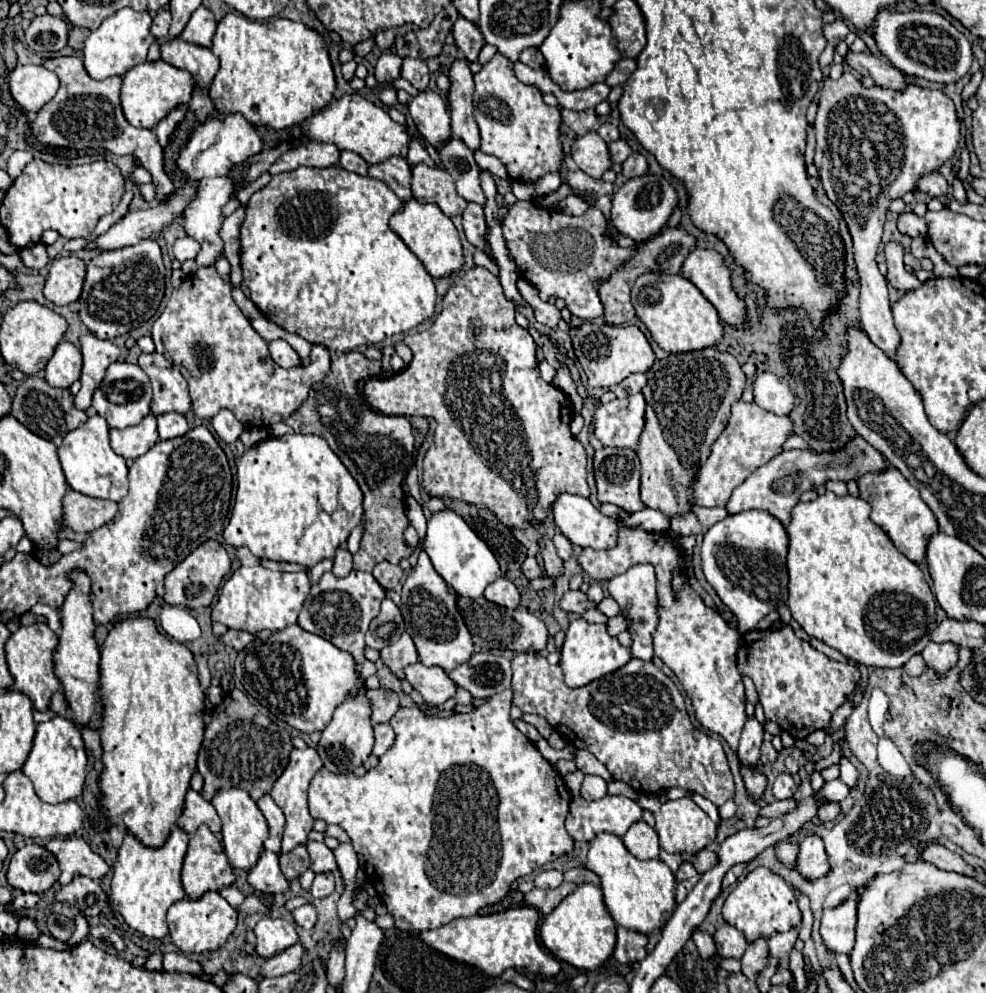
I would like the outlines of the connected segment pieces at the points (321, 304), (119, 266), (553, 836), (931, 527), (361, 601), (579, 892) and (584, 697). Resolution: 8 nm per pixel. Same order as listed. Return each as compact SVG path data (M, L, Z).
M299 166L297 170L273 176L265 188L261 188L259 192L255 192L249 198L245 208L247 208L247 216L245 216L245 222L241 226L243 280L251 292L251 300L259 306L263 316L269 318L271 322L279 324L287 332L295 332L295 334L303 336L305 340L309 340L311 344L323 344L325 348L335 350L335 352L349 352L349 350L355 350L361 346L375 346L393 334L407 332L407 330L419 326L421 322L433 318L435 300L437 300L433 278L429 276L425 266L419 262L419 258L407 248L407 244L389 228L389 218L393 214L401 212L403 202L395 196L395 192L385 182L379 182L375 178L369 178L369 176L359 176L359 174L347 172L345 168L339 168L339 166L329 166L329 168Z
M151 238L119 250L99 252L87 262L87 278L81 292L81 320L101 340L113 340L145 324L159 308L165 292L163 258Z
M503 690L501 694L495 694L493 698L489 698L477 710L467 712L467 714L455 714L451 718L441 718L439 710L435 706L427 706L425 710L419 710L421 712L421 714L417 714L417 716L421 716L419 724L397 724L397 714L395 714L389 720L391 728L395 730L395 742L379 758L379 764L375 768L371 768L365 776L331 774L329 770L321 768L315 774L315 778L311 780L311 786L309 786L309 812L311 812L311 816L321 818L327 824L337 824L349 834L355 852L365 858L367 882L375 888L381 902L393 914L395 926L399 930L413 930L413 932L433 930L433 928L445 926L447 922L451 922L459 916L461 918L475 916L481 908L497 904L509 892L509 888L515 880L531 874L533 870L541 868L543 864L553 862L561 854L569 854L573 850L573 838L565 830L565 818L569 814L569 804L571 804L569 790L567 790L563 778L559 776L559 772L541 756L541 752L535 748L535 744L513 726L513 722L509 718L509 710L511 710L511 690Z
M887 468L881 474L867 474L859 480L859 494L867 504L871 504L871 520L883 528L895 548L915 564L925 562L929 538L939 532L939 526L935 514L921 500L919 492L907 482L907 478L903 478L897 468Z
M351 570L349 576L337 578L333 572L325 572L319 584L311 586L311 592L303 604L299 614L299 626L307 632L313 632L331 644L339 646L353 654L355 662L363 662L365 648L365 632L369 622L379 614L381 600L387 596L383 586L373 578L371 572Z
M583 884L543 918L539 938L553 956L573 964L579 970L593 970L613 954L615 928L617 926L605 908L601 888L595 884Z
M517 654L517 656L513 658L513 686L511 686L511 688L513 688L513 706L521 708L521 712L529 712L529 714L543 716L543 718L545 718L545 720L547 720L571 746L575 746L575 748L585 748L585 750L593 752L595 758L597 758L601 764L607 766L607 770L611 772L611 776L613 776L615 780L621 780L621 782L629 784L631 788L635 788L635 790L641 792L641 794L659 794L659 792L665 790L665 788L679 786L679 788L693 790L693 792L705 796L707 800L711 800L711 802L717 804L717 806L725 804L725 802L731 800L733 794L735 794L733 776L731 776L731 770L729 770L729 764L727 764L727 758L725 758L725 752L723 752L721 742L719 742L717 738L713 738L713 736L709 736L709 734L705 734L705 732L701 732L699 728L693 726L693 722L691 722L691 718L689 718L687 710L685 710L685 700L683 700L681 692L677 690L677 686L673 684L673 680L667 678L653 662L643 662L643 660L639 660L639 658L631 658L623 668L619 668L619 670L615 670L615 672L611 672L611 674L607 674L607 676L603 676L603 678L599 678L599 680L587 684L587 686L569 688L569 686L565 686L565 682L563 682L563 672L561 672L561 668L559 668L559 666L551 666L551 664L547 662L545 656L541 656L541 654Z

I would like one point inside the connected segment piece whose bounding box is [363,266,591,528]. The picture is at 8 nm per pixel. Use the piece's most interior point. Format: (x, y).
(502, 440)

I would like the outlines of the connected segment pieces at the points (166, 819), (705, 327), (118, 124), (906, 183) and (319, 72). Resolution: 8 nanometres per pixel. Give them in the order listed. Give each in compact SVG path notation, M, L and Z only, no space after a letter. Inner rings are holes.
M125 618L113 624L101 646L101 700L103 726L101 746L105 772L99 786L103 792L101 806L107 808L103 826L123 822L147 846L163 846L171 834L179 814L183 812L183 798L189 790L193 772L197 770L197 752L203 740L203 690L197 678L197 664L191 650L157 630L153 618Z
M647 272L635 280L631 290L631 304L637 318L647 326L653 340L667 352L703 350L715 346L723 338L723 322L715 306L681 274L659 274Z
M61 56L43 60L43 66L53 70L59 80L61 88L57 90L55 98L49 100L37 114L33 122L33 134L39 138L41 144L61 146L61 148L103 148L113 154L131 154L135 156L151 174L153 184L157 186L157 200L167 198L173 192L173 182L163 170L163 150L149 128L137 128L127 122L121 110L121 76L93 80L79 56Z
M845 72L839 80L831 80L831 78L825 80L819 92L819 110L815 118L815 136L817 136L815 166L819 170L819 178L827 198L839 208L853 238L853 258L857 264L857 274L861 284L861 294L859 294L861 326L881 350L887 350L889 358L895 358L895 350L899 346L899 334L893 326L893 316L889 310L887 280L879 272L875 262L875 254L881 244L885 214L889 210L891 200L903 198L907 192L913 192L921 176L931 174L945 160L953 156L953 152L959 146L959 130L961 130L961 122L957 118L953 100L943 90L937 88L923 88L915 84L909 84L905 90L891 90L881 86L865 88L861 80L857 80L851 72Z
M227 14L217 26L211 50L221 62L219 72L215 74L209 90L209 98L219 118L223 118L225 114L241 112L245 120L255 128L267 126L273 130L285 130L295 124L301 124L305 118L313 116L317 110L323 110L333 100L335 76L329 62L329 54L325 50L325 42L315 30L307 28L301 22L275 18L266 25L249 20L241 14Z

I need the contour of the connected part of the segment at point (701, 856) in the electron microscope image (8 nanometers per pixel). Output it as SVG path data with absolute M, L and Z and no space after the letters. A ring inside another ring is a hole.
M701 850L695 854L693 864L697 868L697 872L707 872L717 864L717 852L709 852L709 850Z

